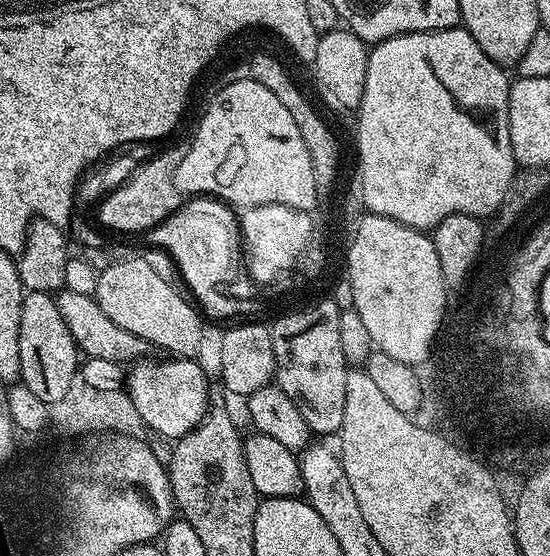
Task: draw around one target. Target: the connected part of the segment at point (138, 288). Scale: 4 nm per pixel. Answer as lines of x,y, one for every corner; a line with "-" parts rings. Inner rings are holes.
140,258
133,260
114,259
97,277
95,299
103,313
133,335
146,341
153,348
162,348
162,353
177,358
193,358
198,354
205,332
201,329
203,316
200,311
175,286
163,282
147,262

